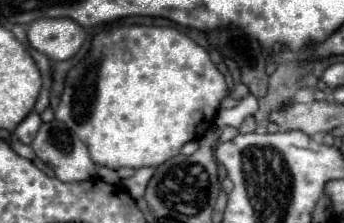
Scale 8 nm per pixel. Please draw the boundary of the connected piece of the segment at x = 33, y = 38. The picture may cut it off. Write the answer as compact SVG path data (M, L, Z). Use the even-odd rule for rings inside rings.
M37 19L27 31L31 47L51 61L71 59L85 41L85 29L73 19Z

